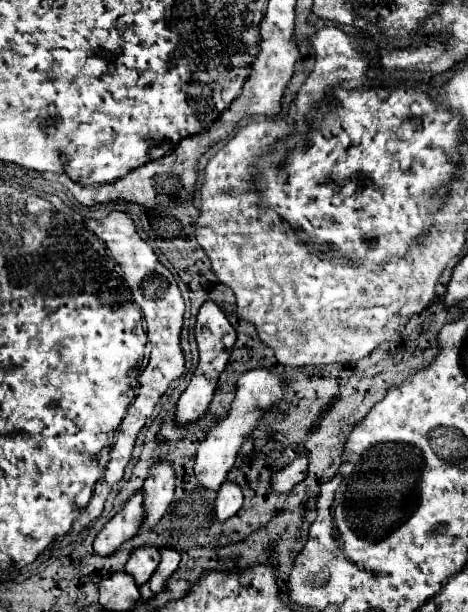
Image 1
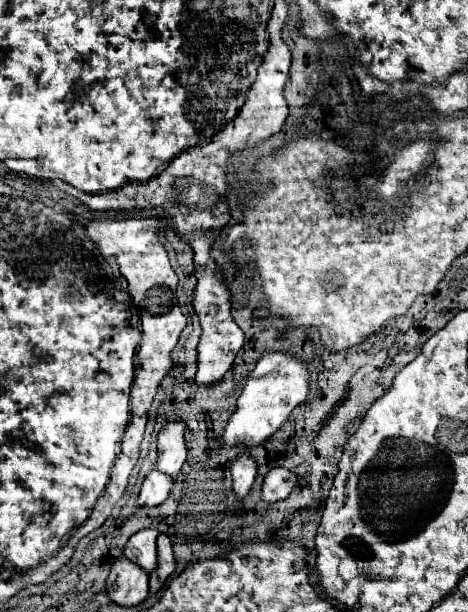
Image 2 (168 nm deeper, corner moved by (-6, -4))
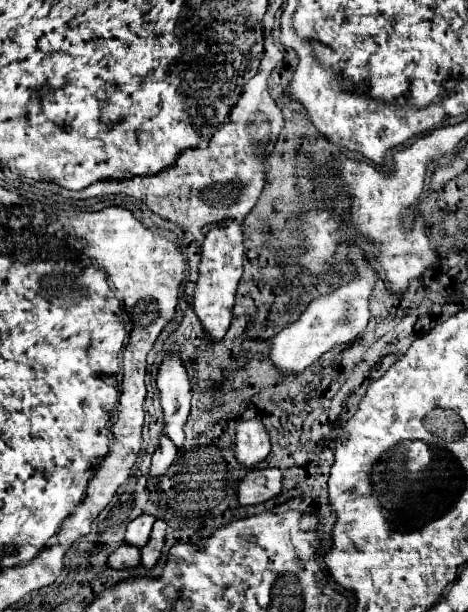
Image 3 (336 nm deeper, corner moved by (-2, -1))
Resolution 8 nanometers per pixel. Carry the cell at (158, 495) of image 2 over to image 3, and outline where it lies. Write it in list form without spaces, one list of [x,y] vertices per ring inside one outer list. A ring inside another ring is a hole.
[[[166,435],[160,437],[158,449],[152,455],[152,465],[150,465],[150,479],[158,481],[166,475],[168,467],[174,463],[178,449],[174,445],[170,445],[170,439],[166,439]]]

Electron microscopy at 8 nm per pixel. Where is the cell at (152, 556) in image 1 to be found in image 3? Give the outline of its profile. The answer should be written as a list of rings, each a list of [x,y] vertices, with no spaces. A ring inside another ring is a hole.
[[[152,515],[136,517],[126,529],[126,541],[124,543],[126,545],[134,545],[138,549],[144,547],[148,543],[148,539],[150,539],[150,531],[152,531],[154,521],[156,521],[156,517],[152,517]]]

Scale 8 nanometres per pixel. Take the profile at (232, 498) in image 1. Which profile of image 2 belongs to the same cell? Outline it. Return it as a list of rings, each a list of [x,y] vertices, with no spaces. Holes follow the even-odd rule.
[[[242,452],[234,460],[232,478],[234,478],[234,492],[238,498],[244,498],[250,492],[250,486],[254,484],[254,478],[256,478],[256,470],[258,470],[258,464],[248,452]]]

